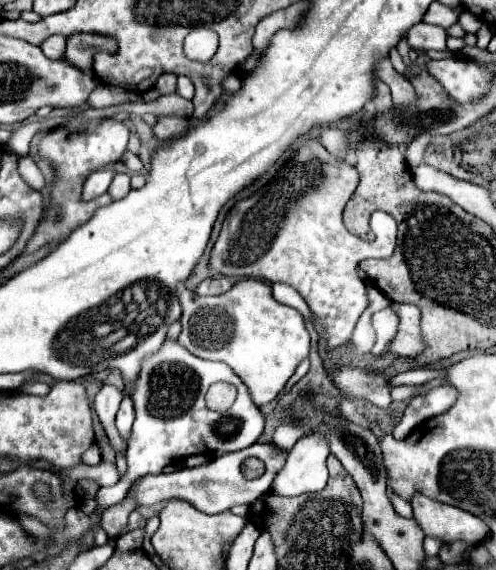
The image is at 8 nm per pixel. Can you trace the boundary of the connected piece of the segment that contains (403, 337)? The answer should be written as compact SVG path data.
M392 303L390 305L394 313L398 315L398 333L394 335L392 343L386 351L398 353L400 357L416 357L424 349L424 341L420 337L420 311L416 305L404 305L404 303Z

